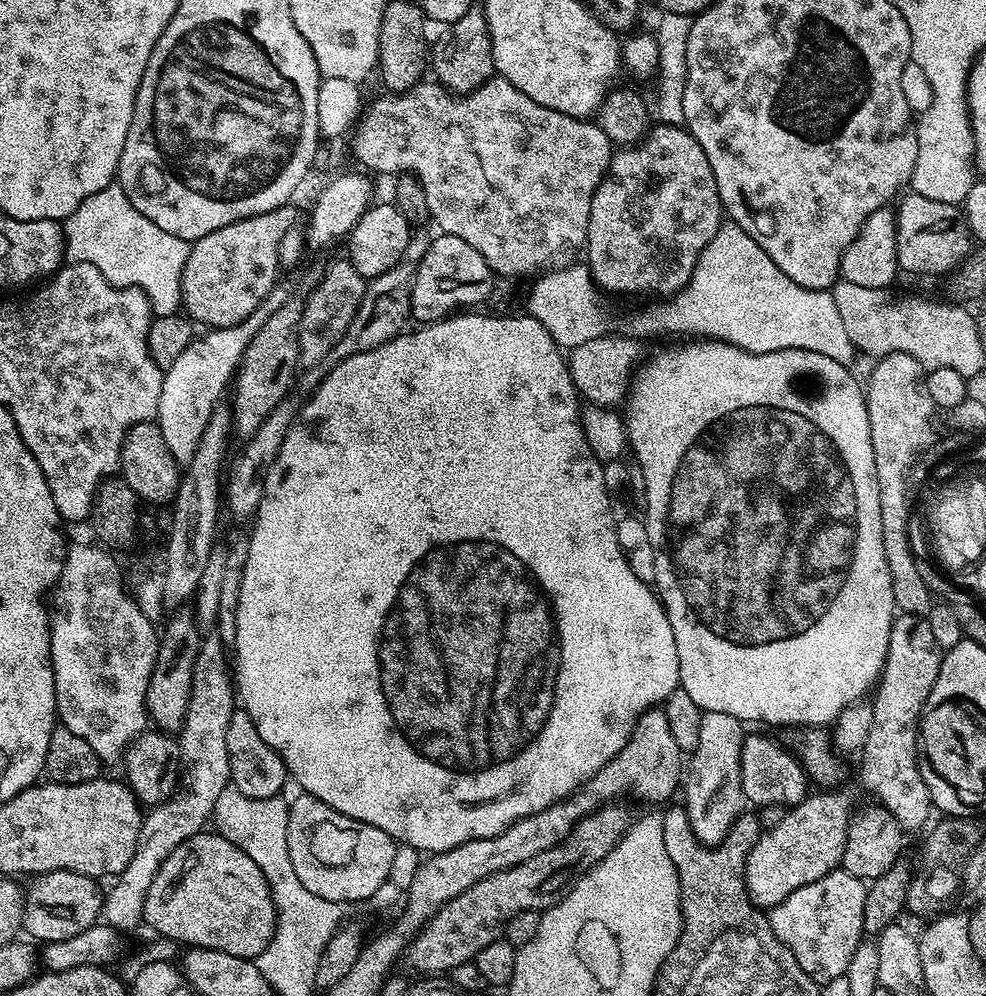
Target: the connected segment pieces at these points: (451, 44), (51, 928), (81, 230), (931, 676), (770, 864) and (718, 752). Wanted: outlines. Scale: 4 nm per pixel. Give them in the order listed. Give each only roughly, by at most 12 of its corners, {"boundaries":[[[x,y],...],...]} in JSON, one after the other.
{"boundaries":[[[483,7],[447,25],[430,70],[453,95],[493,77]],[[41,872],[23,931],[53,944],[90,930],[104,896],[95,879]],[[119,183],[62,224],[64,254],[153,317],[181,311],[189,241],[138,214]],[[893,619],[861,786],[905,830],[934,812],[916,754],[945,649]],[[813,791],[744,860],[758,909],[841,867],[854,807]],[[703,713],[682,796],[695,837],[722,843],[742,814],[743,721]]]}

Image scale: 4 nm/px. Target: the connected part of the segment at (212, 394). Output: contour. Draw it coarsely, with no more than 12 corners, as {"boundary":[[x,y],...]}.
{"boundary":[[260,320],[195,337],[165,371],[156,423],[192,460]]}

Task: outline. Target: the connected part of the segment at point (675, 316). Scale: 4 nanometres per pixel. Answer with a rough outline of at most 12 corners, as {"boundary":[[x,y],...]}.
{"boundary":[[721,223],[627,335],[696,332],[855,365],[831,291],[798,286]]}

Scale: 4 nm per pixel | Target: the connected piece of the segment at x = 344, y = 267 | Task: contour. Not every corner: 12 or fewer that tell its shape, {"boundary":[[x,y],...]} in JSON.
{"boundary":[[346,258],[307,293],[300,363],[325,363],[362,302],[366,281]]}

